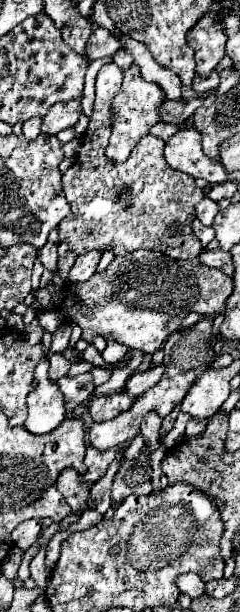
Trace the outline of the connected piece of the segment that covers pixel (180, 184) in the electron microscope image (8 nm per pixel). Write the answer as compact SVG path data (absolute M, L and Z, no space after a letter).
M106 63L96 77L96 103L94 103L94 113L90 117L90 125L86 133L82 135L82 147L72 163L72 167L62 175L62 187L66 193L66 199L72 207L70 215L64 217L58 225L58 235L60 243L68 245L68 251L74 251L76 255L88 253L98 249L100 253L112 251L114 255L124 255L128 251L136 249L150 249L150 251L160 251L162 255L174 259L174 257L188 257L194 265L200 265L200 253L202 245L198 243L198 237L192 231L192 221L196 219L194 207L196 203L204 197L202 189L196 187L194 177L174 171L166 159L164 159L164 141L146 135L140 139L140 143L134 147L130 157L124 163L106 163L104 159L104 149L106 149L106 139L110 135L110 99L118 93L118 87L122 83L122 69L114 63Z

